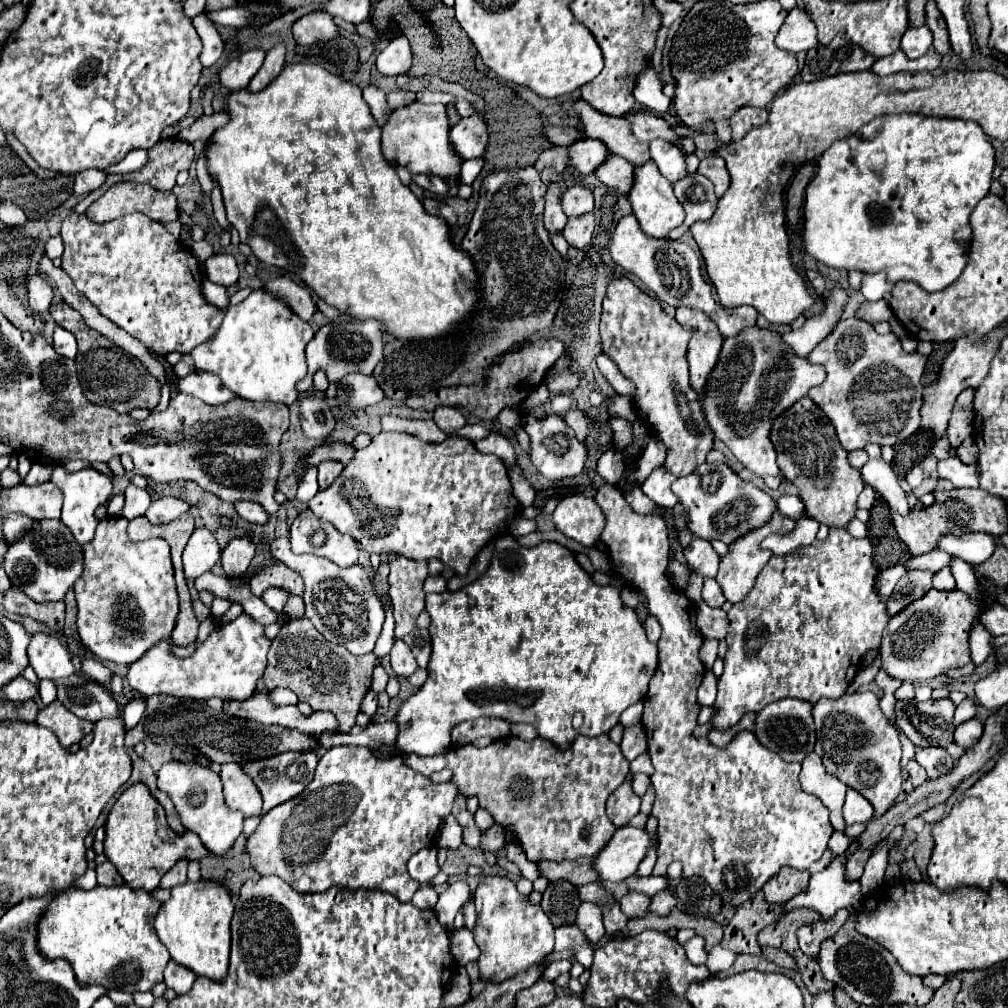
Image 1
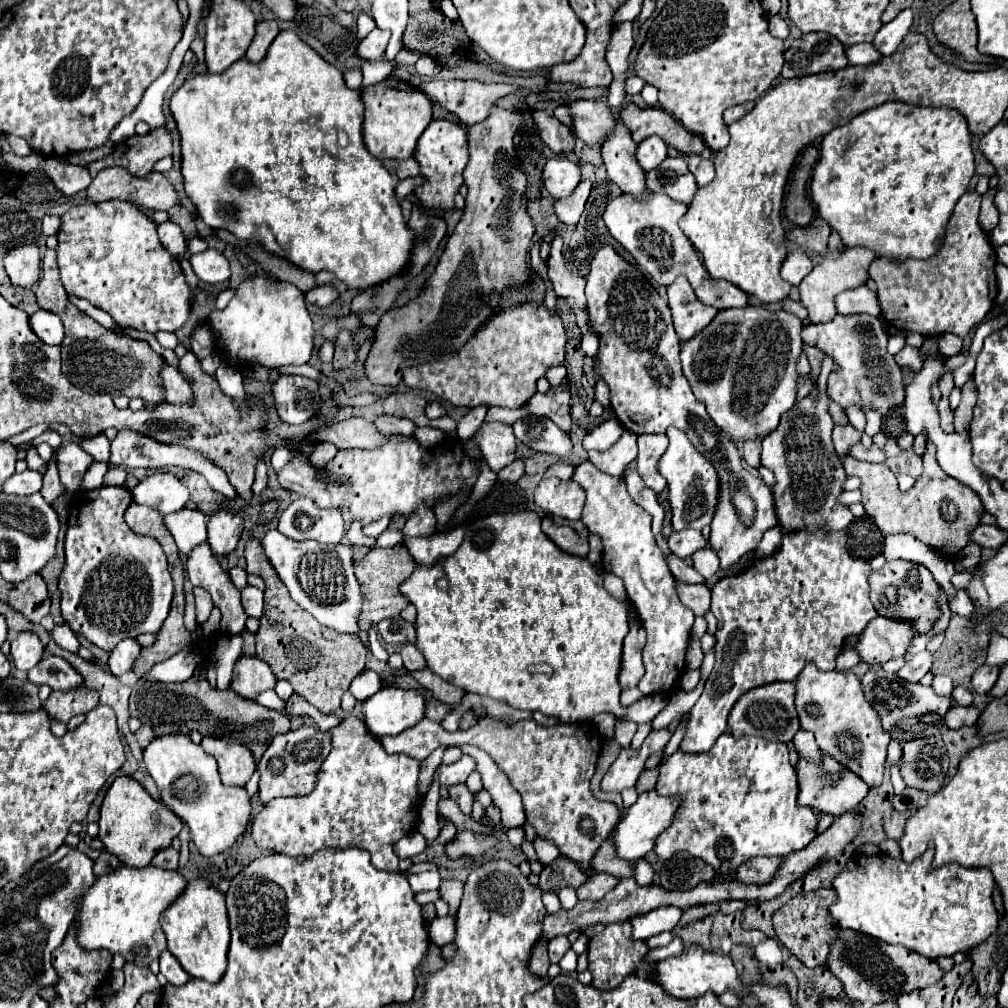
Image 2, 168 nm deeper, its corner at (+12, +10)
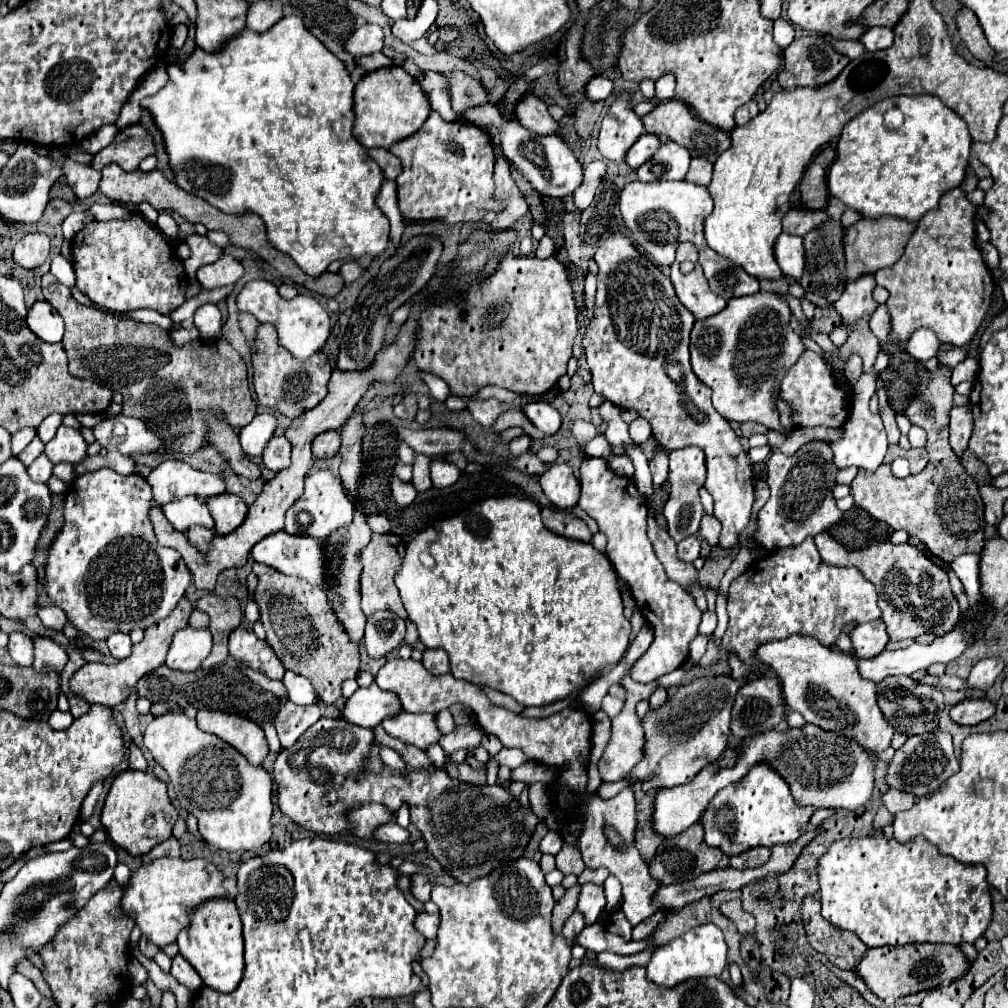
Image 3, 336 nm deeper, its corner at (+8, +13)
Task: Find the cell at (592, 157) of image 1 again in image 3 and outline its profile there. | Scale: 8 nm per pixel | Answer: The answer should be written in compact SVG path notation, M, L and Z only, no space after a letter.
M526 95L516 105L516 117L520 125L524 125L528 131L536 135L558 135L560 133L560 123L552 119L546 103L536 95Z

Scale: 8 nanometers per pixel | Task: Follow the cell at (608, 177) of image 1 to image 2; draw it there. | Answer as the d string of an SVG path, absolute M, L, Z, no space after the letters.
M596 100L568 102L572 116L572 130L584 144L602 144L614 126L614 116L608 106L598 106Z

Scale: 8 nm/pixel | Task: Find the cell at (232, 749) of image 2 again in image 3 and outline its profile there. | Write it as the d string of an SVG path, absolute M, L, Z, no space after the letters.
M208 709L198 711L196 721L202 731L214 733L222 741L232 745L240 755L248 759L250 765L260 765L266 759L268 755L266 737L256 723L236 715L226 715L226 713L208 711Z

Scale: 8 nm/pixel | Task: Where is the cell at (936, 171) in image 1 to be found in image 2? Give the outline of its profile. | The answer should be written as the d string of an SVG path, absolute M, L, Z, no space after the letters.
M886 102L870 108L824 136L820 160L812 172L810 198L816 214L836 230L844 246L864 246L894 260L926 260L938 252L946 222L958 198L974 176L972 134L966 118L952 108L928 108L906 102Z

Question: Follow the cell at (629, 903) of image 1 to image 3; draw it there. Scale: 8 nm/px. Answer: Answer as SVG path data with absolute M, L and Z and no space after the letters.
M586 869L586 871L578 877L578 883L580 883L580 885L584 885L584 883L602 885L602 883L606 881L606 877L608 877L608 871L606 871L606 869L594 869L594 871Z

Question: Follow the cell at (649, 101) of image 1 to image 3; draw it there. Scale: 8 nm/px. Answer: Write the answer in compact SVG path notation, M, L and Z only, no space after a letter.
M666 73L662 75L658 81L656 81L656 99L658 101L668 101L674 97L674 85L676 85L676 79L672 73Z

